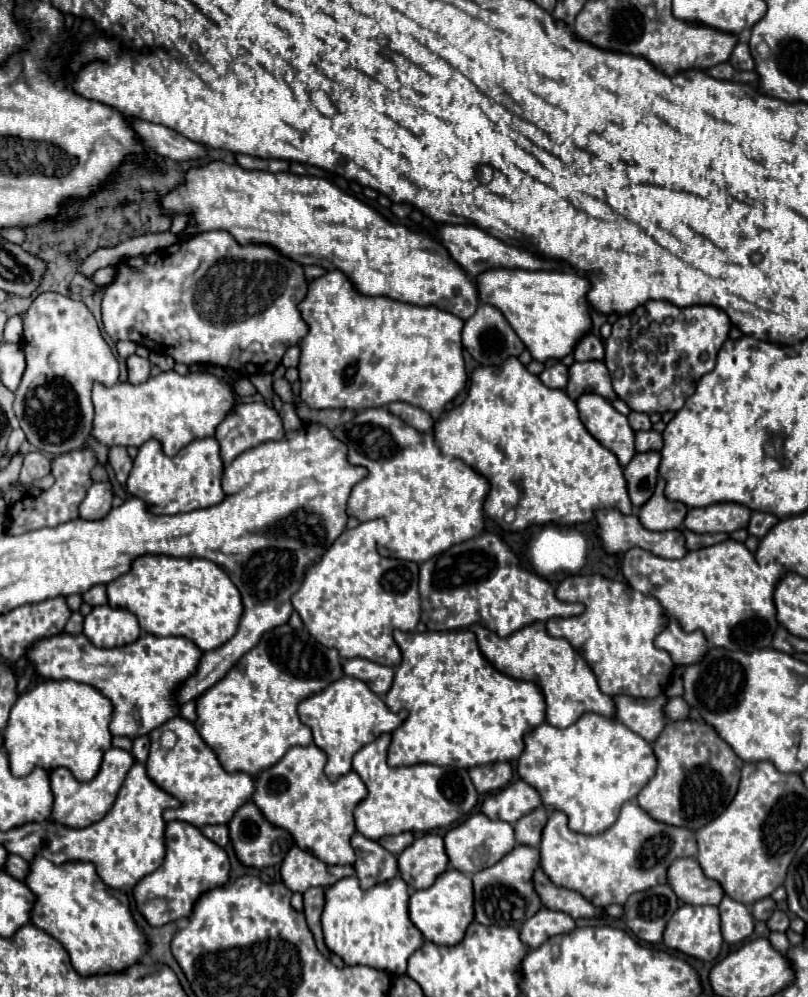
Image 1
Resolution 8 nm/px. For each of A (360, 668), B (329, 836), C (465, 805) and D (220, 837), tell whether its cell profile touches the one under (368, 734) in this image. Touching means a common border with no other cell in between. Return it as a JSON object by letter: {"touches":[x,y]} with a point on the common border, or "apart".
{"A":{"touches":[364,683]},"B":{"touches":[326,762]},"C":{"touches":[364,745]},"D":"apart"}

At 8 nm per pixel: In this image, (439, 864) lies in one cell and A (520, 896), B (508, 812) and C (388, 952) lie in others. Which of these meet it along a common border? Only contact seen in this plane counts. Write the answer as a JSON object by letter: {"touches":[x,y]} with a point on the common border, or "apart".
{"A":"apart","B":"apart","C":{"touches":[404,882]}}

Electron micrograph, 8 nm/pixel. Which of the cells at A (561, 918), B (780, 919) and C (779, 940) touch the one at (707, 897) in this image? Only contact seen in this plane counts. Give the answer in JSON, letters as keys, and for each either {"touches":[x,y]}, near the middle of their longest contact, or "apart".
{"A":"apart","B":"apart","C":"apart"}

